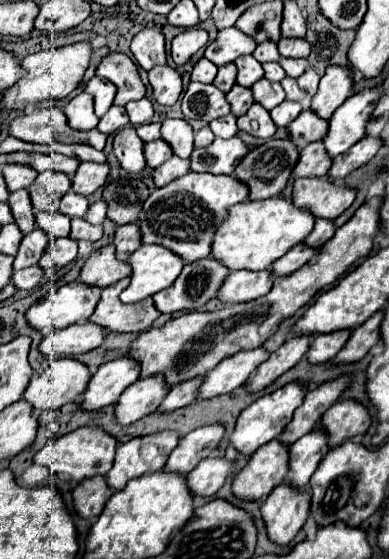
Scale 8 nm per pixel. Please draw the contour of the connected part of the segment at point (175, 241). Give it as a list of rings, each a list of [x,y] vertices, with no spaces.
[[[189,171],[181,179],[155,189],[143,203],[143,211],[139,215],[141,239],[143,243],[169,247],[173,253],[181,255],[185,263],[205,259],[211,255],[215,231],[225,221],[227,209],[245,199],[249,199],[249,185],[241,183],[237,177]]]

